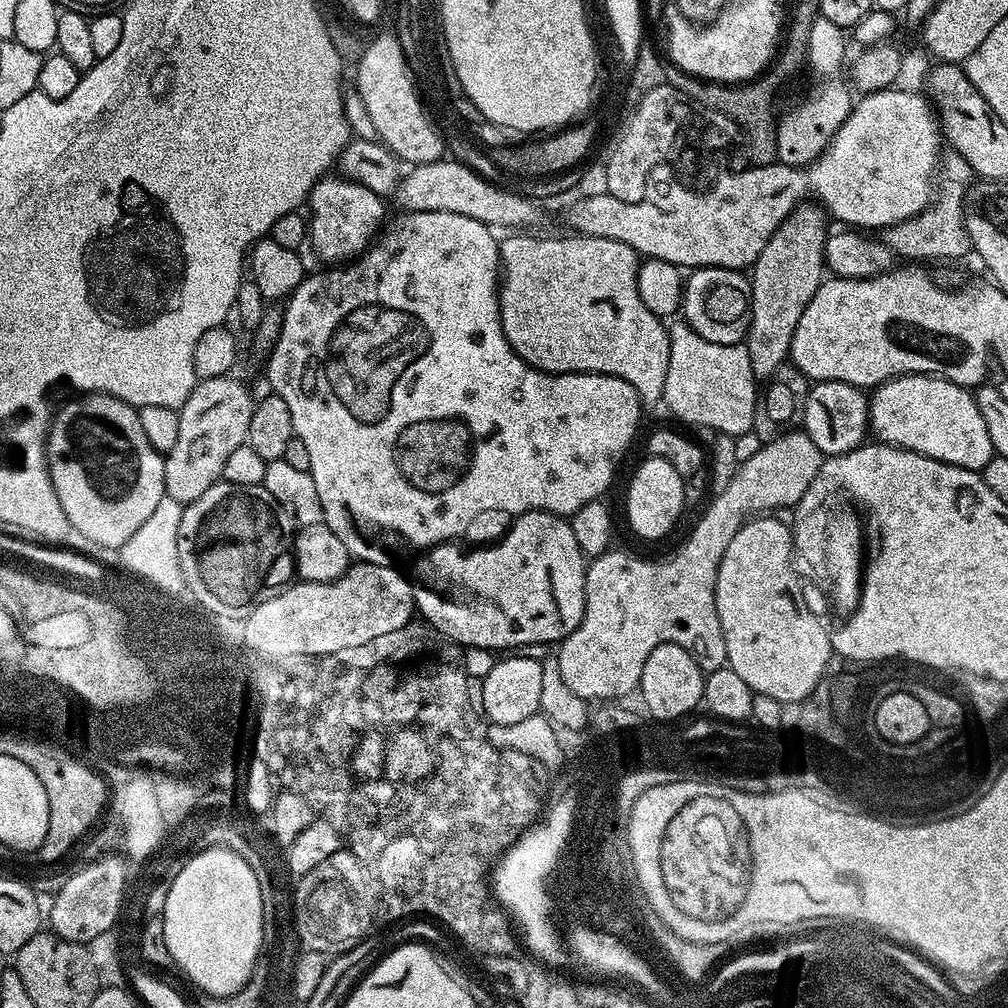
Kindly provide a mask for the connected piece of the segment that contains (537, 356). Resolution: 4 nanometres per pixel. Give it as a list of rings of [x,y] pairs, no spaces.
[[[508,234],[505,240],[499,241],[498,247],[500,249],[500,272],[502,273],[502,279],[498,284],[498,311],[500,313],[500,325],[504,331],[504,337],[506,342],[512,347],[512,349],[520,355],[523,360],[532,368],[538,369],[540,372],[551,372],[553,374],[559,374],[562,372],[590,372],[598,376],[617,376],[622,378],[628,383],[638,395],[640,395],[641,401],[645,405],[648,404],[660,404],[664,394],[664,383],[666,382],[666,370],[670,366],[670,342],[668,341],[668,329],[665,321],[661,317],[656,316],[650,310],[646,310],[646,302],[642,302],[642,298],[638,294],[638,286],[636,285],[636,270],[638,267],[638,254],[630,246],[626,246],[626,242],[621,240],[615,240],[614,238],[598,238],[597,236],[582,236],[579,234],[568,234],[572,236],[528,236],[532,234]]]

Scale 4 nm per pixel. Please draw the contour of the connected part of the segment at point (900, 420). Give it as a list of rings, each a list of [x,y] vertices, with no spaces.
[[[917,374],[887,380],[871,393],[868,419],[871,435],[877,441],[909,448],[959,468],[982,470],[994,455],[975,395],[939,376]]]

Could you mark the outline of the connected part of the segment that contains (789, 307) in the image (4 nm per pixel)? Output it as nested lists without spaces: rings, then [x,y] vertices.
[[[804,202],[792,212],[766,242],[750,269],[750,319],[746,347],[752,373],[770,378],[789,359],[798,318],[810,306],[810,298],[826,279],[824,244],[830,235],[823,208]]]

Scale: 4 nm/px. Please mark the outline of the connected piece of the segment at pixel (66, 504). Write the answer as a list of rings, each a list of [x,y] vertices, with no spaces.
[[[89,392],[77,395],[72,399],[76,400],[62,405],[61,408],[59,405],[48,433],[48,463],[52,474],[52,485],[58,494],[58,500],[62,502],[62,508],[66,510],[68,520],[83,534],[85,541],[92,543],[93,540],[94,543],[101,544],[104,548],[119,550],[132,537],[134,530],[138,530],[138,526],[142,526],[142,522],[146,522],[146,518],[150,518],[150,514],[154,514],[154,506],[158,506],[158,502],[165,499],[164,456],[156,451],[147,438],[146,431],[142,428],[139,411],[128,404],[127,401],[120,400],[117,396],[111,396],[105,392]]]

